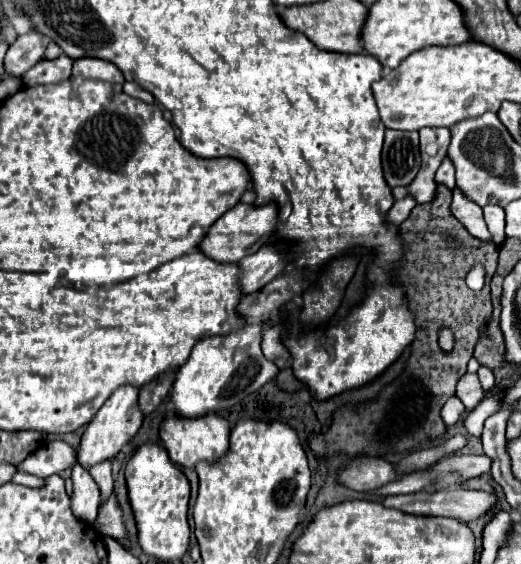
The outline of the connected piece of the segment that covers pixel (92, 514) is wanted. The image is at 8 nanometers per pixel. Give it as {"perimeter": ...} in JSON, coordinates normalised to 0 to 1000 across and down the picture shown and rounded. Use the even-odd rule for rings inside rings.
{"perimeter":[[[154,823],[138,826],[138,878],[134,879],[134,901],[138,911],[146,911],[146,922],[177,929],[188,915],[192,901],[192,869],[169,833],[161,833]]]}

